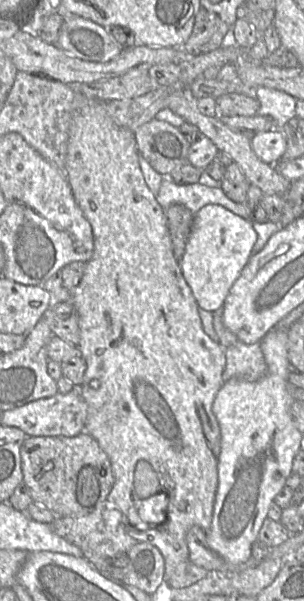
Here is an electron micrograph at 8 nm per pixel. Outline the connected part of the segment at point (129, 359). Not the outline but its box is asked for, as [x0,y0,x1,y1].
[65,91,226,582]

